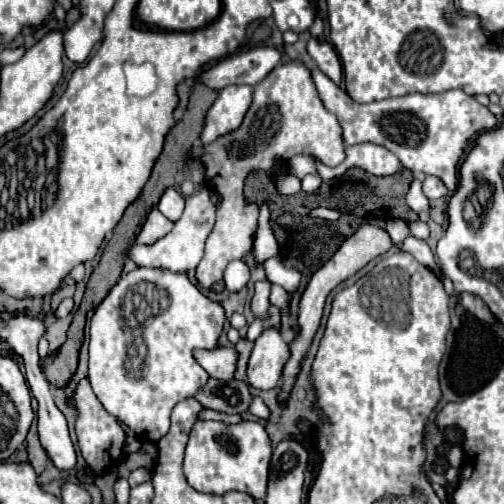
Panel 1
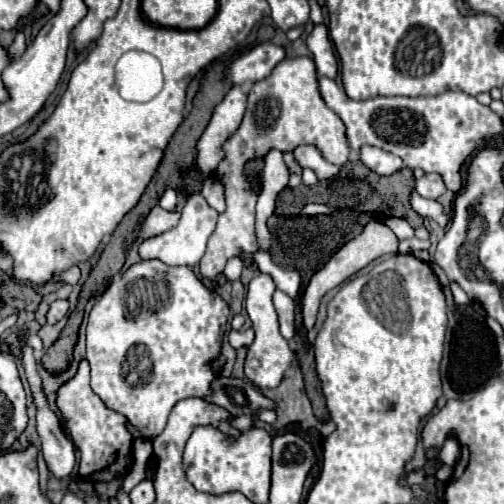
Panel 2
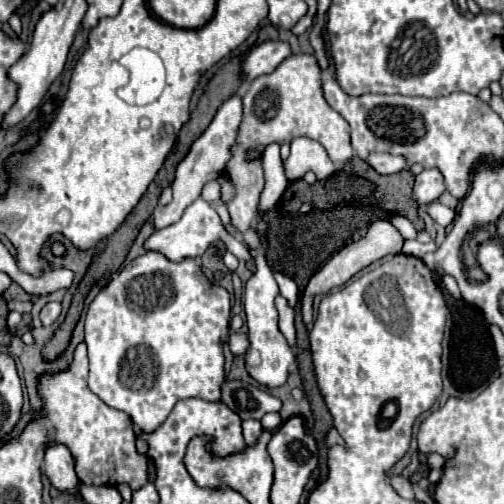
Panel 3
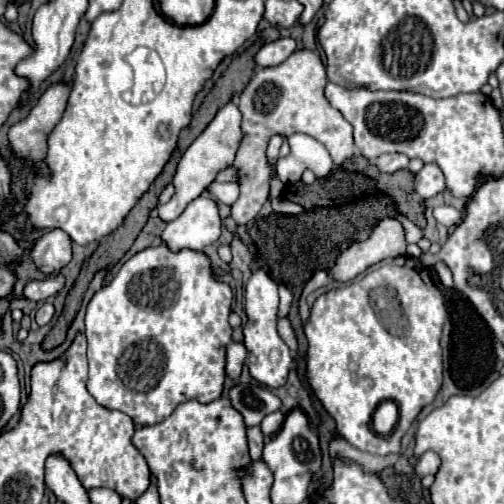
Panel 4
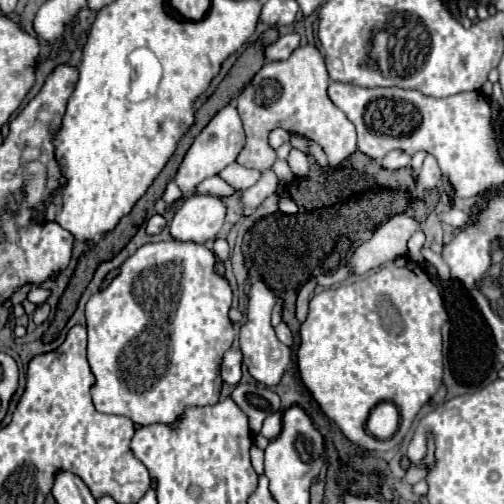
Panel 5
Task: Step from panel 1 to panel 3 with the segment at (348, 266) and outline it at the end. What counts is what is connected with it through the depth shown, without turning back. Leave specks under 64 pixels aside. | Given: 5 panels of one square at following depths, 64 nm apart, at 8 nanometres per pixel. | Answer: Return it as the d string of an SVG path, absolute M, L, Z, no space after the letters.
M376 220L376 222L368 228L368 234L366 234L362 240L344 246L338 254L334 254L334 256L330 258L330 262L328 262L322 270L318 270L318 272L310 278L310 282L308 282L308 286L306 286L304 294L302 294L302 318L304 318L304 324L312 324L312 314L314 314L314 312L312 312L312 298L314 298L316 294L322 294L322 292L328 292L328 290L334 288L334 286L346 284L346 282L348 282L354 274L358 274L362 268L370 266L372 262L376 262L376 260L380 260L380 258L384 258L384 256L388 256L388 254L400 254L400 252L402 252L402 246L404 246L404 238L402 238L402 234L398 232L398 228L396 228L394 224L388 222L388 220Z

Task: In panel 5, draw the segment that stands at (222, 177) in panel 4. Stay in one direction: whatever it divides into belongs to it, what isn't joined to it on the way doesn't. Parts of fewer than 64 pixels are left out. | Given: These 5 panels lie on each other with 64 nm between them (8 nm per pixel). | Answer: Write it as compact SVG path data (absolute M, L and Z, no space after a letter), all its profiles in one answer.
M230 164L228 168L224 168L222 172L220 172L220 178L222 180L226 180L230 186L234 186L236 190L244 190L244 188L250 188L252 184L256 184L258 182L258 178L260 178L260 172L256 172L256 170L248 170L248 168L244 168L244 166L240 166L240 164Z

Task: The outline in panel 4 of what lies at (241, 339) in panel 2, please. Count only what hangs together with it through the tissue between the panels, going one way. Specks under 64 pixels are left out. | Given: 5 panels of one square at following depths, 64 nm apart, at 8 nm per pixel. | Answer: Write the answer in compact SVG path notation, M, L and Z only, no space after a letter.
M232 342L226 348L226 374L230 380L238 380L242 372L242 364L246 358L246 348L240 342Z

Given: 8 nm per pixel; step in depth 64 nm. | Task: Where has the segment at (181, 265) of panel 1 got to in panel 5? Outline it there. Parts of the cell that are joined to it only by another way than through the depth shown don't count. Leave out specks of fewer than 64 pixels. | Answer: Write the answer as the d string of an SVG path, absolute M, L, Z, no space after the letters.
M194 194L184 200L168 228L176 240L208 242L218 236L224 218L226 218L224 198Z

